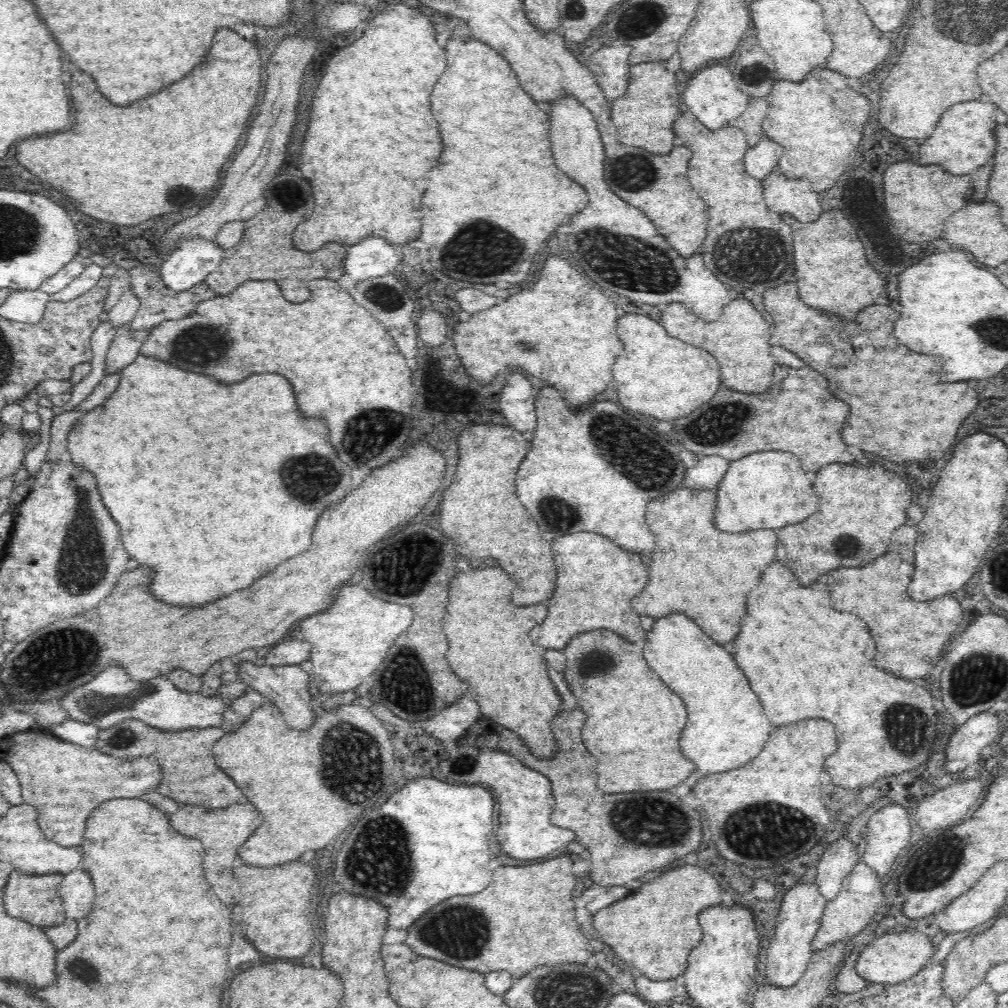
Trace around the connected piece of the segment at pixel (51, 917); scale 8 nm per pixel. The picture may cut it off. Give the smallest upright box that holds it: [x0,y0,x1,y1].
[3,870,66,928]

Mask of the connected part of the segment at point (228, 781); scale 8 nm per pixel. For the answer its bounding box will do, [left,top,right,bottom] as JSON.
[95,719,248,808]

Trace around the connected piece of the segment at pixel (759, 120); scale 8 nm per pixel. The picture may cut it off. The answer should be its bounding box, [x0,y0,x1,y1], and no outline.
[731,96,769,147]

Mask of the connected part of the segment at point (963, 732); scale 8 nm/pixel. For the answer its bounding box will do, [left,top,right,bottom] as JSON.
[946,712,998,772]

